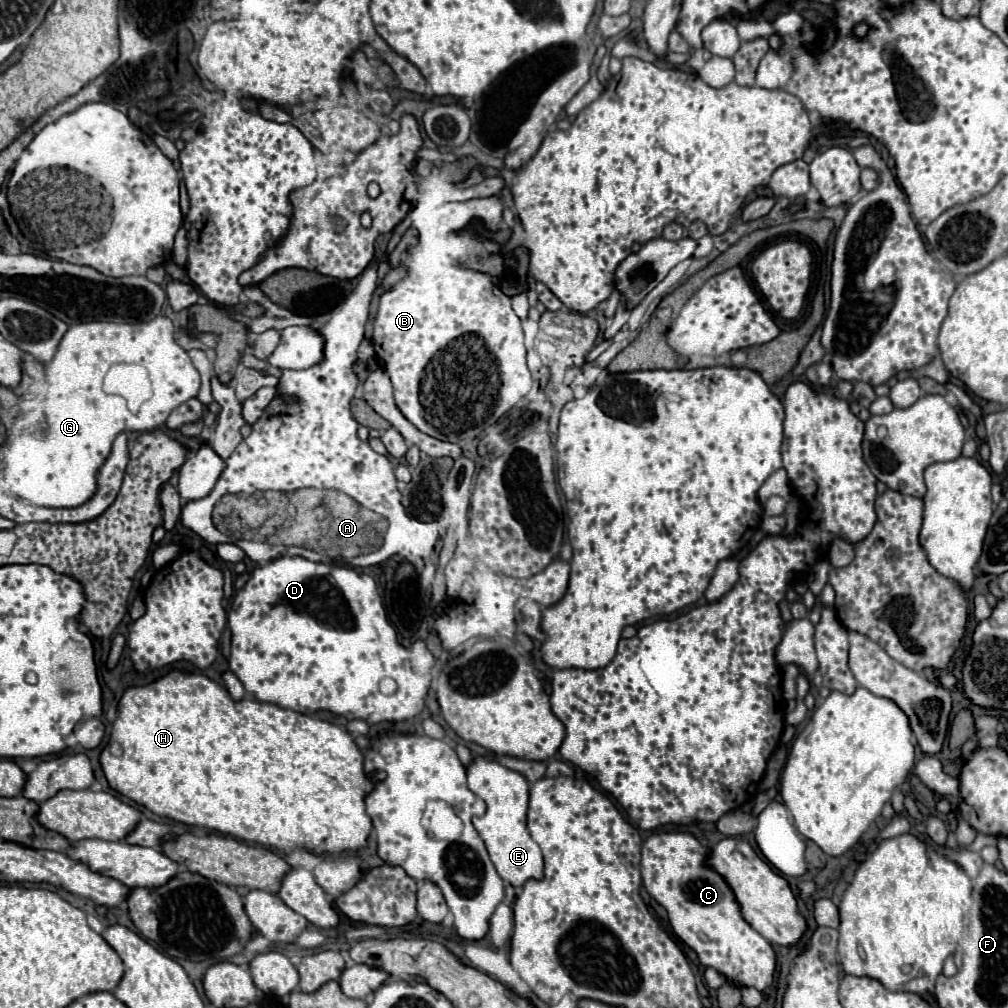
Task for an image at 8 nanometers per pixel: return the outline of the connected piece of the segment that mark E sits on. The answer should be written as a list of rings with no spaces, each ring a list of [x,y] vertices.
[[[473,755],[473,761],[467,765],[467,783],[469,789],[479,795],[487,805],[487,813],[483,817],[475,817],[473,825],[485,841],[499,877],[505,884],[513,887],[521,887],[527,879],[539,879],[543,875],[543,855],[539,845],[531,839],[527,831],[527,779],[521,773],[503,767],[495,759]]]

